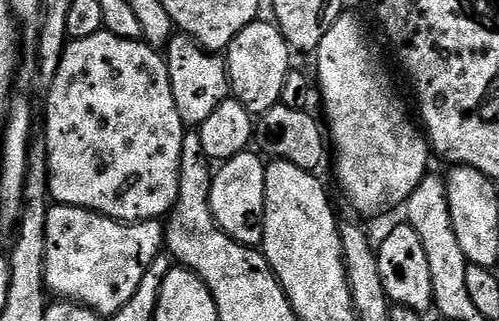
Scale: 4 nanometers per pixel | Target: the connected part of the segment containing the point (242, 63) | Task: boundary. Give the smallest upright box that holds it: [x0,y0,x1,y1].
[224,18,291,118]

